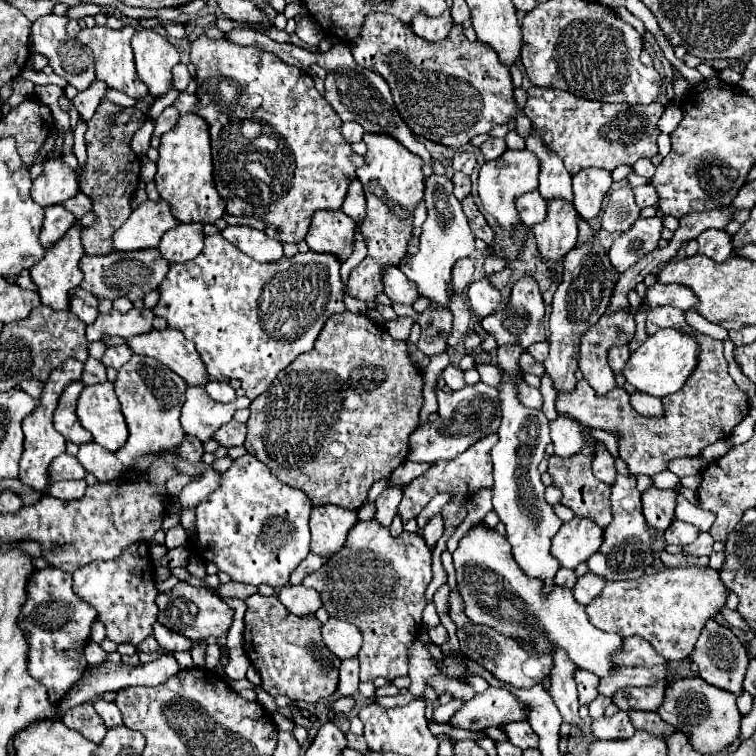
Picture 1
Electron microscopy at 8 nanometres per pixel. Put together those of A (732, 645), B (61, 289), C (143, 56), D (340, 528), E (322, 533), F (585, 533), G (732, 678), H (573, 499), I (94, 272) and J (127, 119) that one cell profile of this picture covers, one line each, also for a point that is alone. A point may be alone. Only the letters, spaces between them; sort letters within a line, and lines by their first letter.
A G
B
C
D E
F
H
I
J

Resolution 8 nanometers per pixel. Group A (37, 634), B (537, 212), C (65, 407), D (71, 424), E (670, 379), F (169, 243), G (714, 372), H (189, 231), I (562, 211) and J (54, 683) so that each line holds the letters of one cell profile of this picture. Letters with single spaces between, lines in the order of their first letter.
A J
B
C D
E
F H
G
I

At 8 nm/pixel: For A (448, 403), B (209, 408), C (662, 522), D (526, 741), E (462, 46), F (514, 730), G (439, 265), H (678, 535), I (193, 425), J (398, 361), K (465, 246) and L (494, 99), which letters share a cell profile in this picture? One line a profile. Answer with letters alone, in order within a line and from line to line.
A
B I
C
D F
E L
G K
H
J

